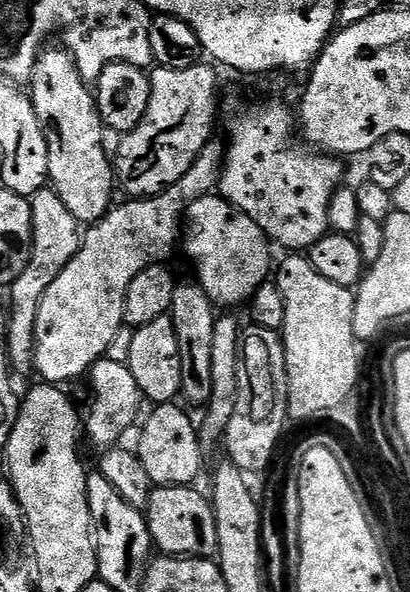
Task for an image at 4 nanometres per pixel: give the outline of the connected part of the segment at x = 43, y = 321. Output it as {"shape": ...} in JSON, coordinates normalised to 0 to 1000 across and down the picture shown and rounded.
{"shape":[[[510,236],[463,287],[405,323],[383,331],[312,334],[305,345],[285,343],[202,394],[190,429],[171,436],[171,449],[141,463],[122,490],[112,490],[102,517],[93,517],[78,613],[85,633],[98,633],[105,647],[163,650],[163,642],[185,642],[202,628],[207,633],[266,600],[263,586],[280,578],[293,554],[305,552],[302,512],[317,476],[368,446],[407,441],[429,404],[437,399],[441,404],[444,373],[459,350],[483,334],[529,323],[551,255],[549,245],[532,236]]]}

